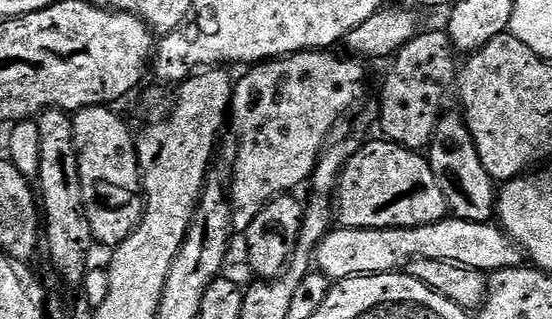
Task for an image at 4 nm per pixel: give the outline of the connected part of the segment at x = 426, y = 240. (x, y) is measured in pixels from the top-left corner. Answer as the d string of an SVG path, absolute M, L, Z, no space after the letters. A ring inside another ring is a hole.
M453 216L442 218L436 224L414 226L410 230L408 228L387 230L334 228L314 251L316 269L332 280L398 272L418 258L455 262L457 266L476 268L491 275L497 270L523 265L524 251L517 242L508 237L501 225L493 221L472 223Z

